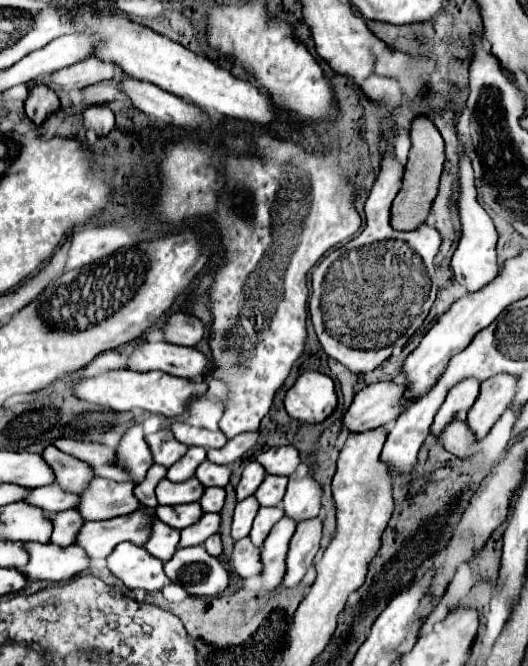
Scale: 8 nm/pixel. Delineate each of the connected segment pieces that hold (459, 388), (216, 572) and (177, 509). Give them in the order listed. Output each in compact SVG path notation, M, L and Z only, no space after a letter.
M464 379L456 387L452 387L446 401L442 403L442 407L438 409L438 413L434 417L428 437L436 439L444 431L446 423L450 423L454 419L466 421L466 413L474 405L474 401L478 397L478 389L480 389L480 381L476 381L476 379Z
M198 547L178 549L170 561L164 563L164 571L172 583L182 585L190 595L216 597L228 587L228 571L218 557Z
M186 503L182 505L170 505L170 507L162 507L158 505L156 507L156 517L170 525L170 527L176 527L176 529L186 529L194 523L200 521L202 517L202 507L200 503Z

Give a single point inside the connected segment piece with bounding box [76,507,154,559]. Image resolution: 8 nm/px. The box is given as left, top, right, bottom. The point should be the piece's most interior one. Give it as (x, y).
(98, 538)

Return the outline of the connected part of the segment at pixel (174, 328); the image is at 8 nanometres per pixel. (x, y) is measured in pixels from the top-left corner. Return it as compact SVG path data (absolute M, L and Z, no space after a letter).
M172 313L162 331L164 331L164 339L174 345L194 347L202 337L206 337L206 329L202 321L186 313Z

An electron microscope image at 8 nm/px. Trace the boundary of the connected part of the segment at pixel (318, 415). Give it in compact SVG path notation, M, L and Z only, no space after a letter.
M318 371L302 373L288 389L284 407L292 419L302 423L322 423L336 409L334 381Z

